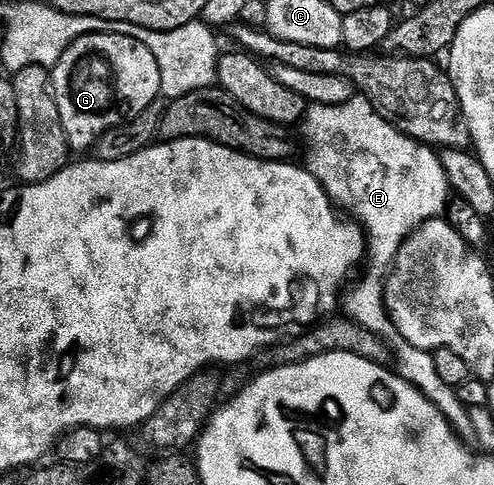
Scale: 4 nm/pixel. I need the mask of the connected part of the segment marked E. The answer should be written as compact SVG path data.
M355 97L349 99L344 105L320 105L319 103L313 104L308 111L308 123L310 119L310 128L306 131L306 160L304 160L304 166L307 171L311 171L316 177L316 181L321 183L322 188L326 191L326 194L330 196L331 200L339 208L347 207L351 211L353 218L357 220L363 231L366 232L366 249L368 252L368 264L370 263L370 272L366 275L366 280L363 283L358 283L354 288L351 286L349 290L345 292L344 295L344 307L346 303L345 314L349 318L353 319L355 323L359 323L364 329L368 329L376 337L380 337L383 343L390 348L393 358L396 360L398 358L398 367L396 366L397 374L401 375L403 379L408 380L416 390L420 393L424 393L424 397L428 397L428 401L432 401L432 405L436 405L436 409L440 409L440 413L448 421L448 425L452 428L455 433L457 433L459 439L467 445L474 445L478 443L478 431L474 427L474 422L470 416L470 408L467 407L460 401L460 397L457 396L455 388L449 387L443 379L439 377L436 373L436 365L434 364L433 354L429 351L421 351L416 349L413 345L409 343L404 336L398 332L396 325L392 321L389 311L386 310L386 284L384 280L387 278L388 272L393 264L394 258L398 256L398 250L402 248L402 242L409 235L412 234L415 229L420 225L427 223L429 219L440 219L447 214L448 208L452 202L452 190L449 183L448 177L445 175L445 169L442 168L441 161L439 159L439 152L433 147L427 147L424 143L417 143L415 139L410 138L409 135L400 133L396 130L393 125L388 121L384 121L384 117L380 117L380 113L376 113L376 109L371 103L367 101L364 97Z

